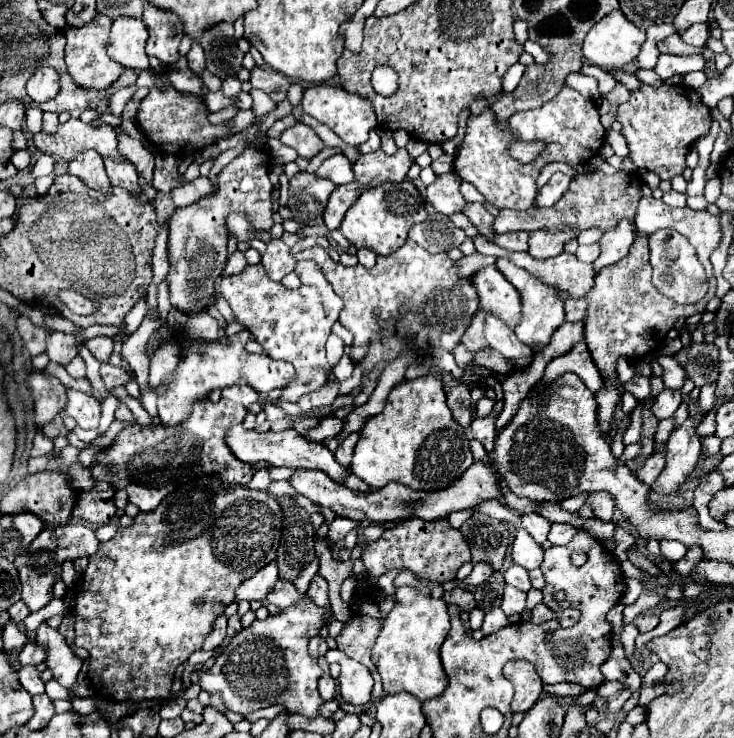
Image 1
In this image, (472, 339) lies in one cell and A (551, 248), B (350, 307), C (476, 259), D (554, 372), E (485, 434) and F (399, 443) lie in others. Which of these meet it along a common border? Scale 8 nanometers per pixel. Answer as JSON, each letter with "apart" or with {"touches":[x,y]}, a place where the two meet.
{"A":"apart","B":{"touches":[468,325]},"C":"apart","D":"apart","E":"apart","F":"apart"}

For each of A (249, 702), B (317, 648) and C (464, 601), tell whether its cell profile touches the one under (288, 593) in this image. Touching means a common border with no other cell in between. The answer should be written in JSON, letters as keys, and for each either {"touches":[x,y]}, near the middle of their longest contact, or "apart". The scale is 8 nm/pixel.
{"A":{"touches":[293,605]},"B":"apart","C":"apart"}

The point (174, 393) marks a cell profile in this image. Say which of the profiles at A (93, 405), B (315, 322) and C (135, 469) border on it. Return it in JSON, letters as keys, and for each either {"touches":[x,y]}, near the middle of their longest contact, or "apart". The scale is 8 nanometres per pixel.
{"A":"apart","B":{"touches":[289,363]},"C":{"touches":[192,407]}}

